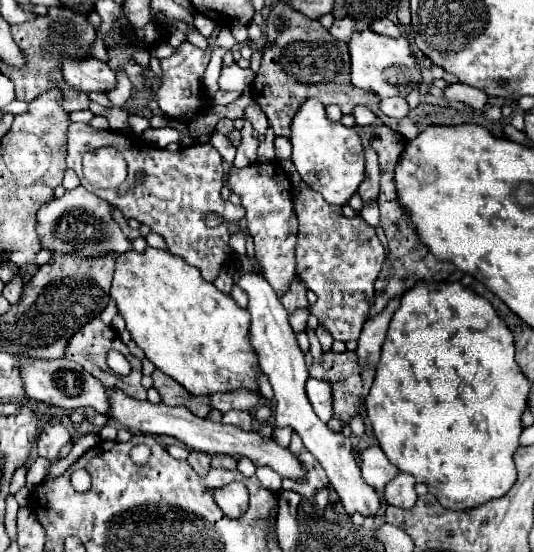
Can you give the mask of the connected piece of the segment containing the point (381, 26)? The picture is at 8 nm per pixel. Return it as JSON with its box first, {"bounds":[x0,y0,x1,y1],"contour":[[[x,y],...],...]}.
{"bounds":[372,18,402,38],"contour":[[[388,18],[376,20],[376,22],[372,24],[372,30],[378,32],[378,34],[384,34],[384,36],[392,36],[392,38],[396,38],[396,36],[402,34],[402,32],[400,32],[400,26],[394,24],[394,22],[390,22]]]}

